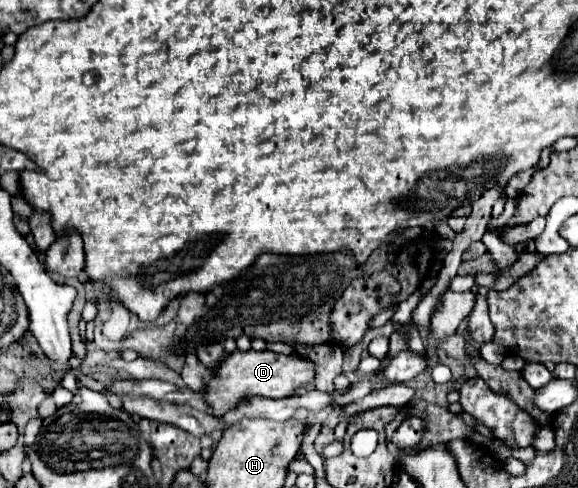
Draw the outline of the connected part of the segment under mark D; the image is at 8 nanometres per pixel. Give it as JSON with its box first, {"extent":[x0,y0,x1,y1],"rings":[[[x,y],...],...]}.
{"extent":[206,352,316,418],"rings":[[[232,352],[220,368],[214,372],[214,378],[206,386],[206,402],[212,408],[212,414],[222,418],[226,412],[234,410],[240,398],[246,396],[266,396],[266,398],[284,398],[294,394],[298,388],[308,386],[316,378],[316,364],[302,356],[286,356],[276,352]]]}

